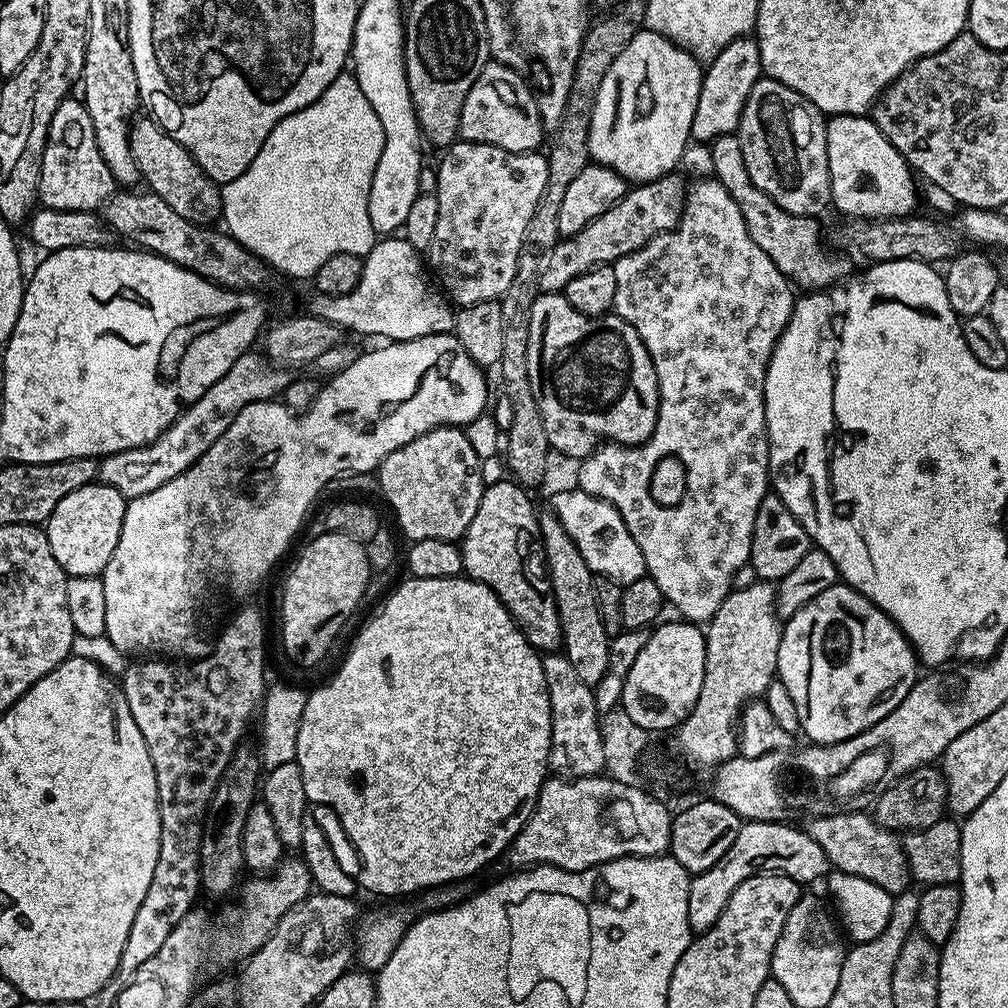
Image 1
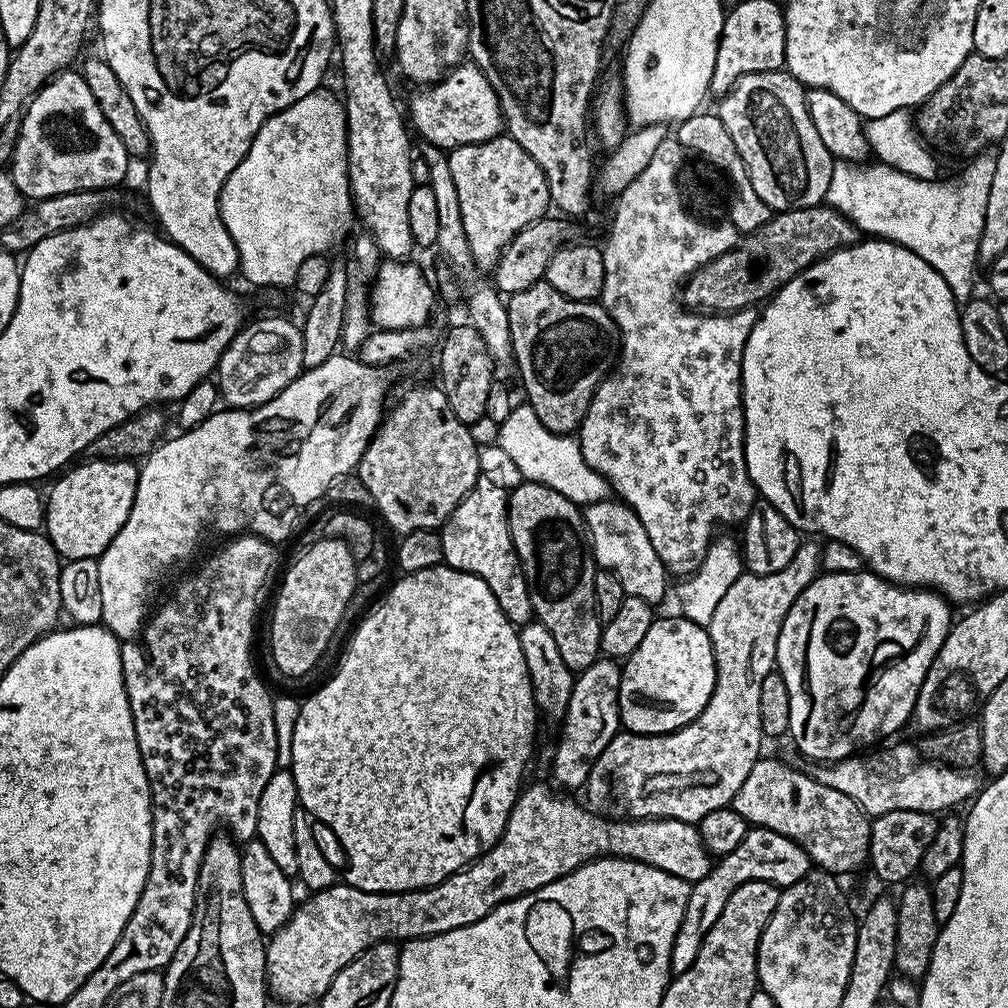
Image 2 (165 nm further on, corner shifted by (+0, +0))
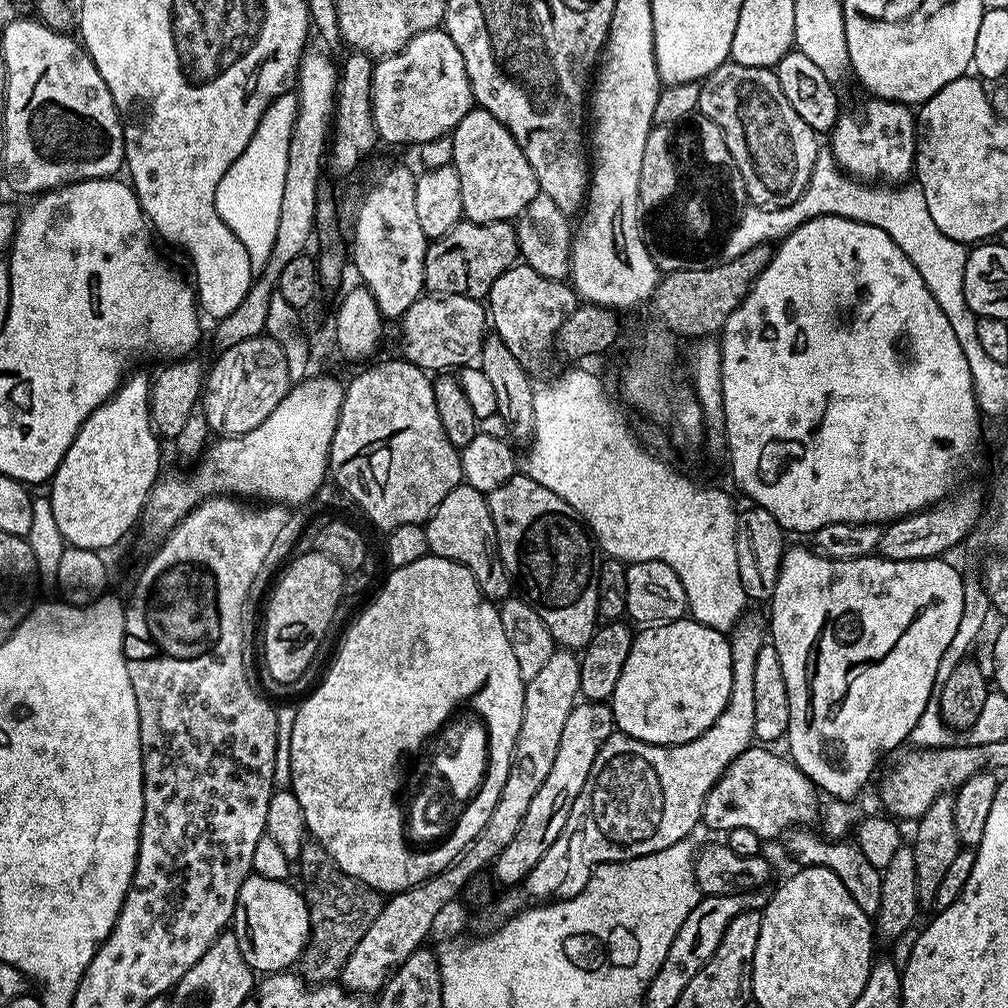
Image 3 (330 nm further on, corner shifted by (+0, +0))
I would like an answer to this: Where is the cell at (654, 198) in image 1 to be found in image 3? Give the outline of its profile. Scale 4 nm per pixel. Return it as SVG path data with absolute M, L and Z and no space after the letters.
M509 221L493 224L461 222L442 238L431 241L424 259L424 286L429 293L441 296L469 296L483 301L490 286L517 263L520 254L516 229Z

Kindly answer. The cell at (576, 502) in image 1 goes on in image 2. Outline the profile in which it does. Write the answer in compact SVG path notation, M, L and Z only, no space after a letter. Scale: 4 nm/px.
M616 498L599 500L583 509L586 539L592 549L592 558L605 572L613 572L622 582L625 596L640 596L647 604L656 606L668 588L670 573L662 558L650 546L646 526L638 522L638 514Z

